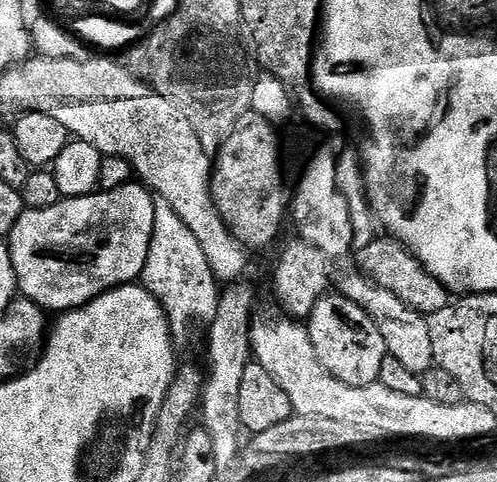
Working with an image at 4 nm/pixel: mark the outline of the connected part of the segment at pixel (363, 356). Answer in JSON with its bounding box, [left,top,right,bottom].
[307,295,388,387]

